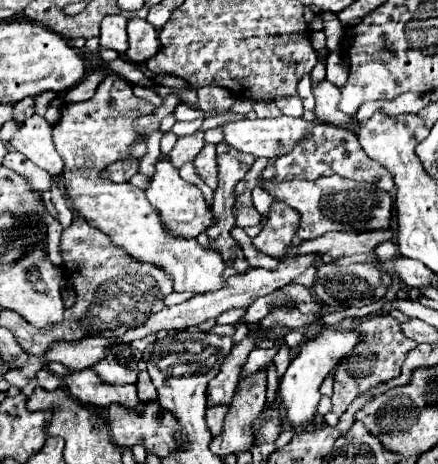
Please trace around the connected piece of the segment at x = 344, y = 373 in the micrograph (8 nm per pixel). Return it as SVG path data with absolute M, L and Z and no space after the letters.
M389 315L367 317L355 329L359 331L361 341L357 343L353 353L345 355L345 359L341 359L341 363L337 363L337 367L335 367L335 373L333 373L335 375L335 391L331 397L333 409L323 417L327 425L335 425L339 421L339 417L347 411L349 403L353 403L353 399L357 399L357 395L365 395L373 387L379 387L391 379L397 379L407 351L415 347L413 339L407 339L401 333L399 323Z

